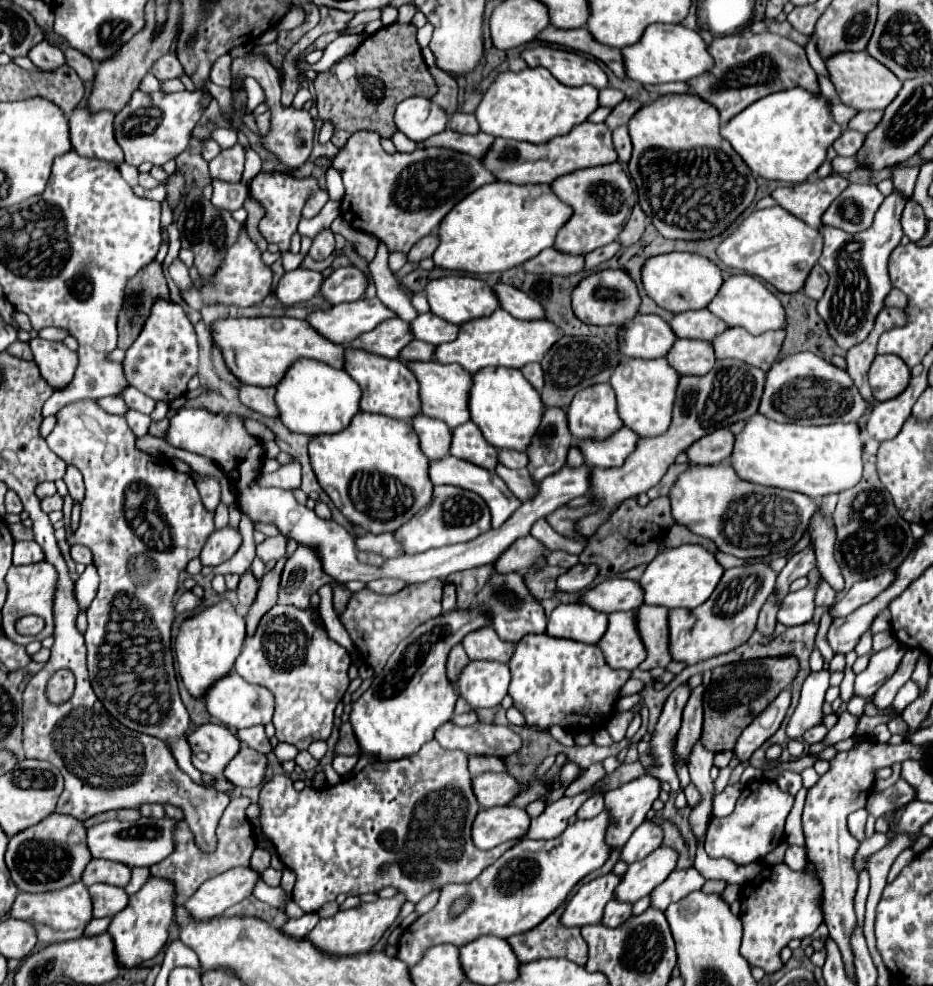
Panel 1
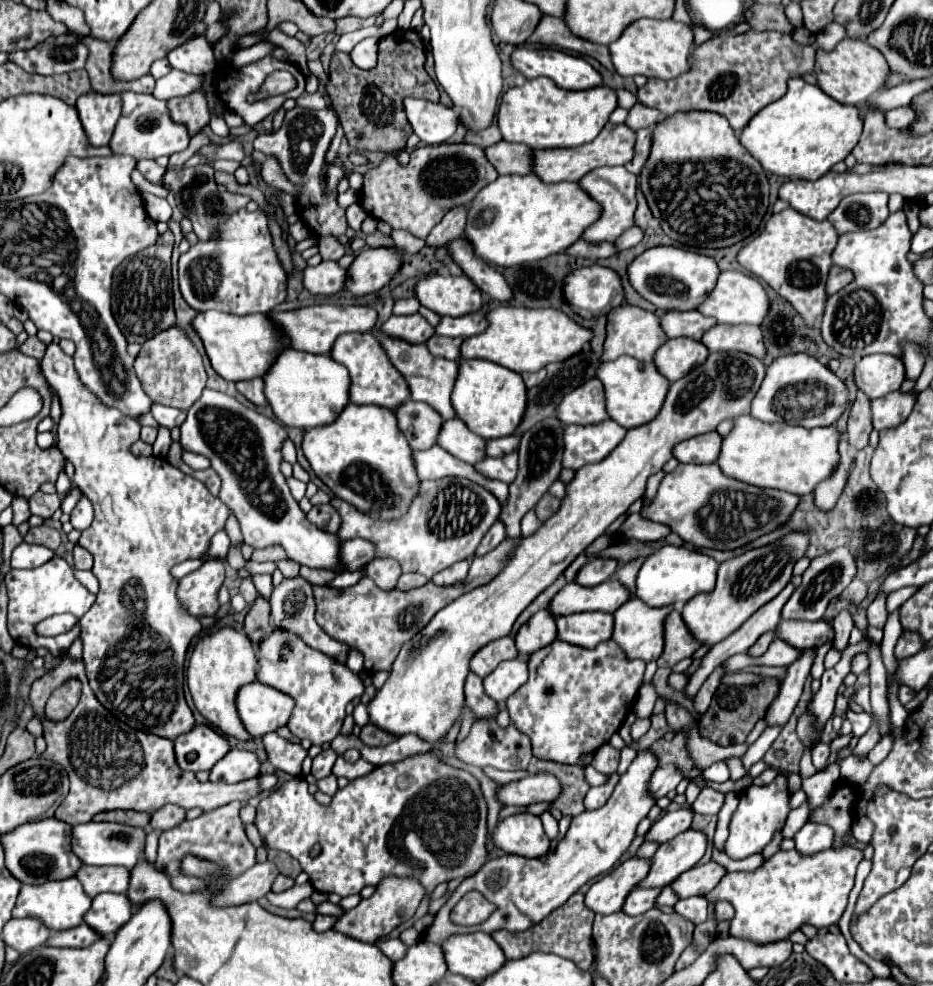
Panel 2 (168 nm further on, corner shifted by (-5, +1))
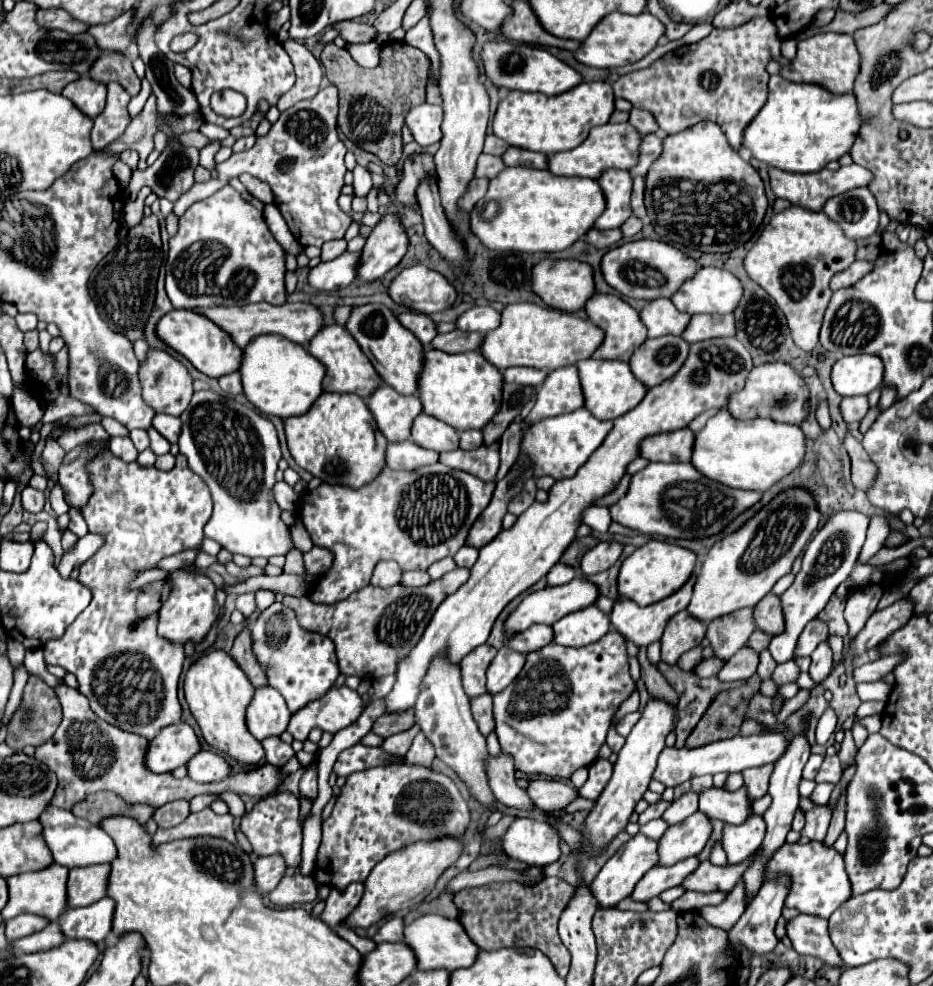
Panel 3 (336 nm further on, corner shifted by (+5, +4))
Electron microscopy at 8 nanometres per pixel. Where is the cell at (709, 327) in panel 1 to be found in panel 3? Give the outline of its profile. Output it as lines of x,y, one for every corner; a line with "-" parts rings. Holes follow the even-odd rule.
654,299
650,301
640,319
648,327
648,337
662,337
662,335
682,335
690,323
690,315
678,311
670,299

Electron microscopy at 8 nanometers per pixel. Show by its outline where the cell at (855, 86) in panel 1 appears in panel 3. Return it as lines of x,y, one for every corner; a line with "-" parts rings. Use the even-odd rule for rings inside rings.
820,33
798,43
798,55
790,63
790,67
784,67
780,71
780,75
794,83
820,85
834,95
842,95
842,93
852,93
852,85
856,81
856,75
860,73
860,63
862,63
862,57
852,35

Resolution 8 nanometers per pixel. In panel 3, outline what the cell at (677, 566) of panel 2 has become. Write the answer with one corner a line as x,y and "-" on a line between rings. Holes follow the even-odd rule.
654,539
654,541
646,543
644,547
638,547
622,563
620,575
618,575
618,593
622,597
636,601
642,607
658,603
666,597
670,597
672,593
676,593
690,579
694,567
696,567
696,553
692,553
690,549
684,549
680,545
674,545
674,543

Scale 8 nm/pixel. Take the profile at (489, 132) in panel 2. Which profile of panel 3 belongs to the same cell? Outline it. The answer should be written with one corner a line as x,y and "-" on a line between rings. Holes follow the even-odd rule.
486,135
484,153
490,153
490,155
500,155
500,153
504,153
504,149
508,149
508,143
506,143
506,141
500,141
496,135

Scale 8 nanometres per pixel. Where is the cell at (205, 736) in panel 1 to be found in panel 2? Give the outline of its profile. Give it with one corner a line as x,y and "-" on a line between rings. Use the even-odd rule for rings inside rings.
194,726
174,740
174,752
182,770
210,770
230,750
228,740
210,726

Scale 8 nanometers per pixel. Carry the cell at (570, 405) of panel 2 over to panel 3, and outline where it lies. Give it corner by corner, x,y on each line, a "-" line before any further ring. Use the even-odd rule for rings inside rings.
576,365
552,371
540,385
536,405
526,417
528,423
538,423
548,417
558,417
584,407
584,393
580,387
580,373

